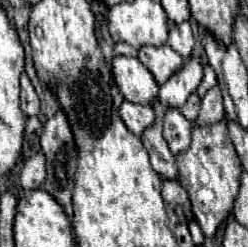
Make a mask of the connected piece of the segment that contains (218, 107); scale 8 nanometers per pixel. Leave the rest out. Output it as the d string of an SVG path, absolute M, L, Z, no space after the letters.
M213 86L211 90L207 90L207 94L201 100L201 112L199 112L195 124L213 124L223 118L225 118L223 94L221 94L219 86Z

